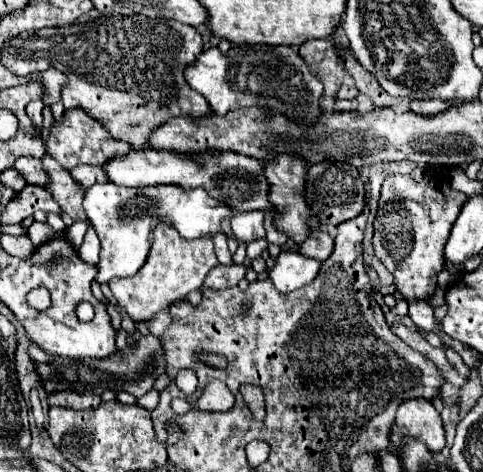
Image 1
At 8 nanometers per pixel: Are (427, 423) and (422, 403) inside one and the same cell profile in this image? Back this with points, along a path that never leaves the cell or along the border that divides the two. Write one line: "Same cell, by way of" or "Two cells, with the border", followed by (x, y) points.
Same cell, by way of (427, 413)

